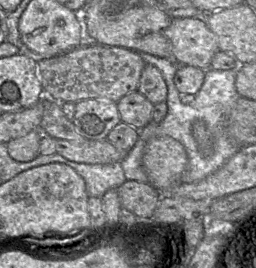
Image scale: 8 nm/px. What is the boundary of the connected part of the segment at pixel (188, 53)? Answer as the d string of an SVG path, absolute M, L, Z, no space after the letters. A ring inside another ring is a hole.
M203 16L173 18L164 34L172 45L171 59L178 65L189 65L208 70L214 54L220 50L217 37L209 29Z

